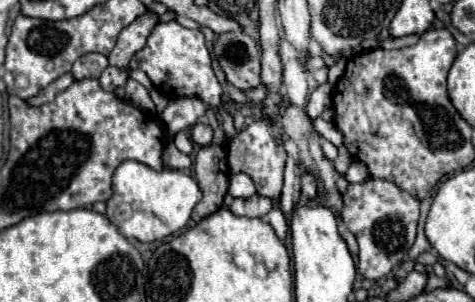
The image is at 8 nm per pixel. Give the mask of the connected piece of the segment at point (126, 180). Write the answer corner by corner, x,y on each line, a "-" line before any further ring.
123,161
113,175
113,195
107,201
107,217
127,239
133,237
141,243
151,243
181,231
199,201
201,191
193,177
177,169
153,171
139,161

